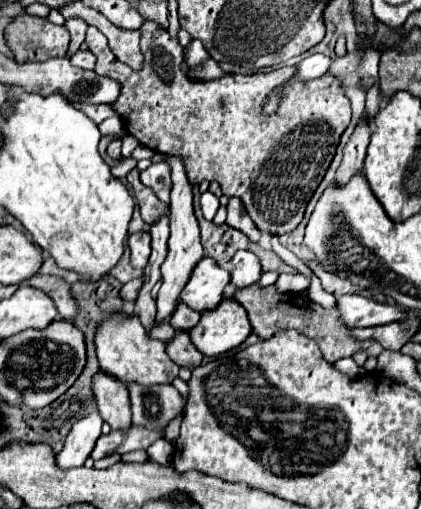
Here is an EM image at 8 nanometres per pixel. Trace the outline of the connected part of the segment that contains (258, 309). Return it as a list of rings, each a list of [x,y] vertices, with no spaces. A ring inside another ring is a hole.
[[[258,283],[256,285],[250,285],[246,287],[246,291],[236,291],[234,299],[238,303],[242,303],[242,307],[248,311],[248,317],[250,317],[250,323],[252,323],[252,331],[260,337],[260,339],[270,339],[276,331],[286,331],[286,329],[296,329],[300,333],[304,333],[306,337],[314,339],[324,355],[324,359],[328,363],[334,363],[342,357],[352,357],[356,351],[364,351],[372,345],[372,341],[356,341],[348,335],[348,329],[346,325],[340,321],[338,317],[338,311],[336,309],[322,309],[318,303],[310,301],[308,297],[300,297],[296,293],[286,293],[286,295],[280,295],[276,291],[274,285],[270,287],[260,287]]]

